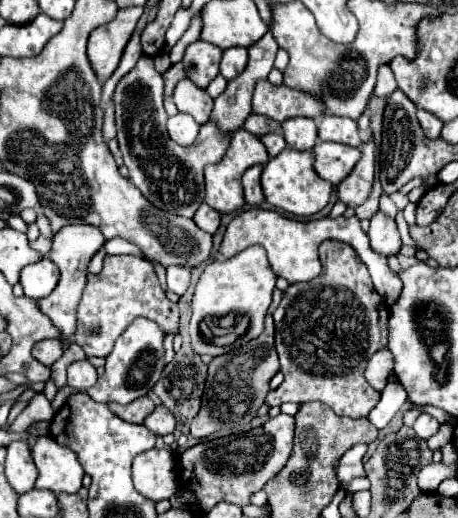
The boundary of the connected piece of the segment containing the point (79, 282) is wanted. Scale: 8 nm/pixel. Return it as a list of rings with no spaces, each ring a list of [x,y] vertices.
[[[91,224],[61,228],[61,232],[55,234],[55,238],[53,238],[53,248],[51,248],[49,256],[59,266],[61,278],[59,278],[57,288],[47,298],[37,300],[37,306],[45,316],[51,318],[51,322],[63,332],[63,336],[73,336],[75,334],[77,304],[79,304],[81,292],[83,292],[83,288],[87,284],[87,264],[103,248],[103,244],[105,244],[105,236],[101,234],[99,228],[95,228]]]

